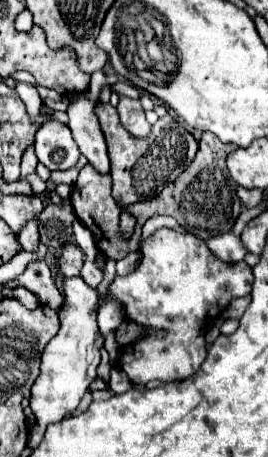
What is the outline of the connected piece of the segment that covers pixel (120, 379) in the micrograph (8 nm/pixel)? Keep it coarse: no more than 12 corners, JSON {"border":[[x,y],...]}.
{"border":[[113,366],[111,370],[111,390],[127,392],[131,380],[127,374]]}

